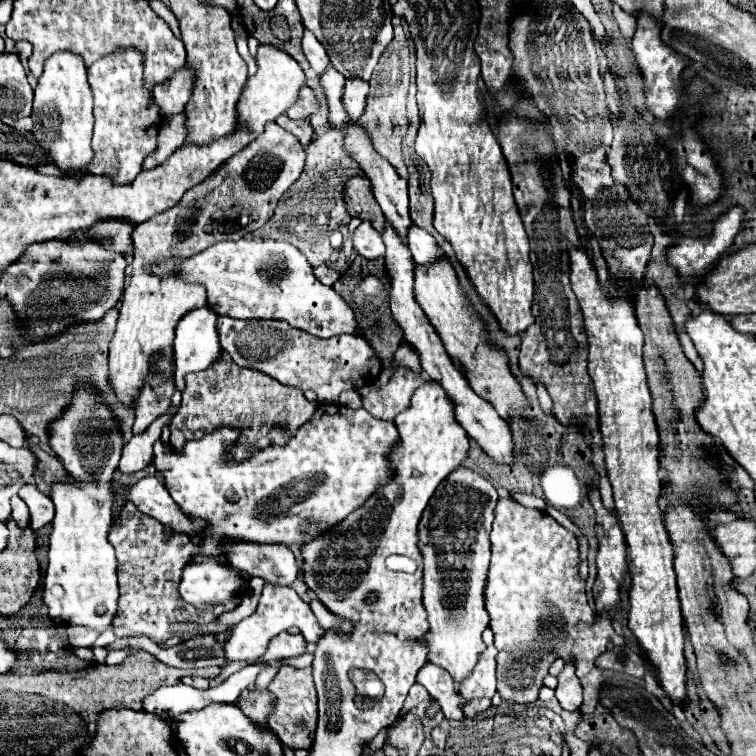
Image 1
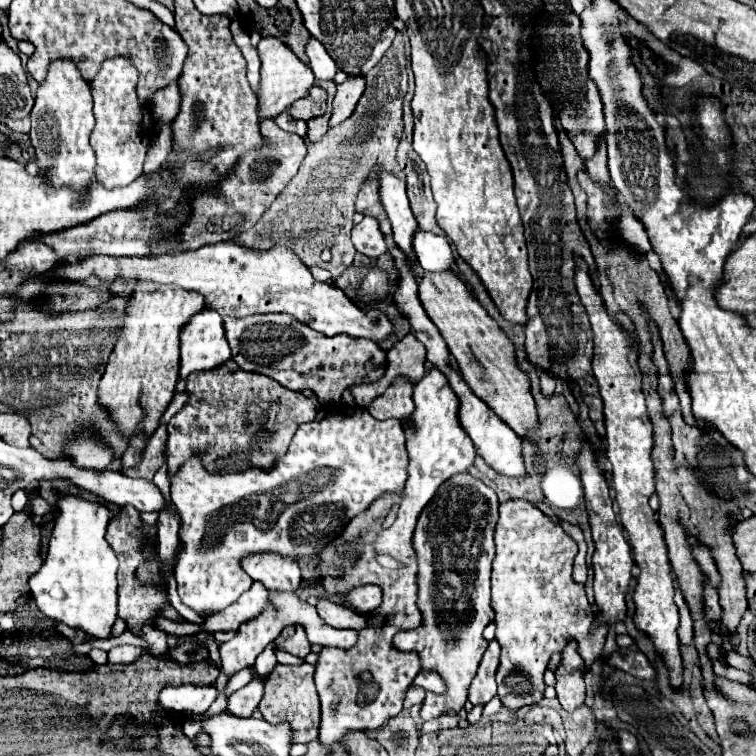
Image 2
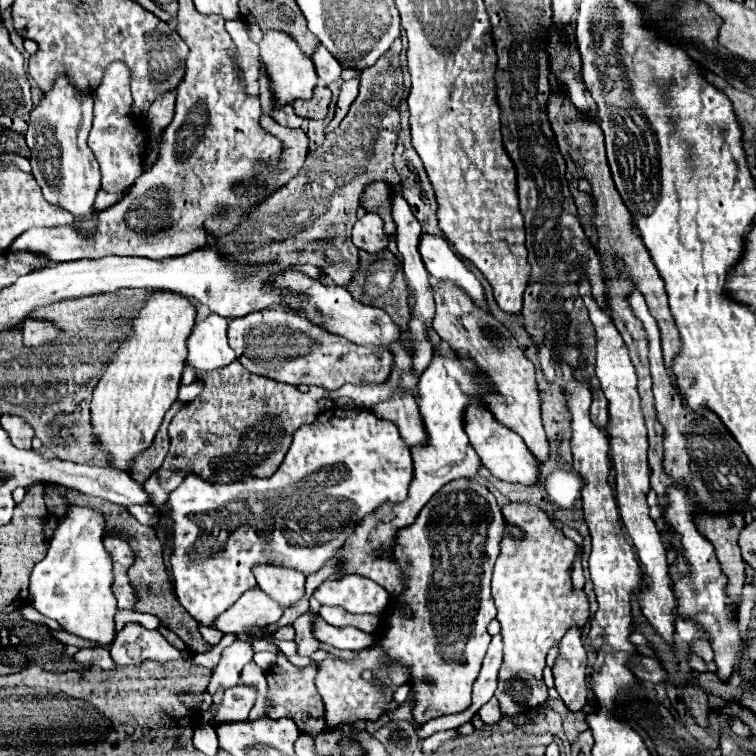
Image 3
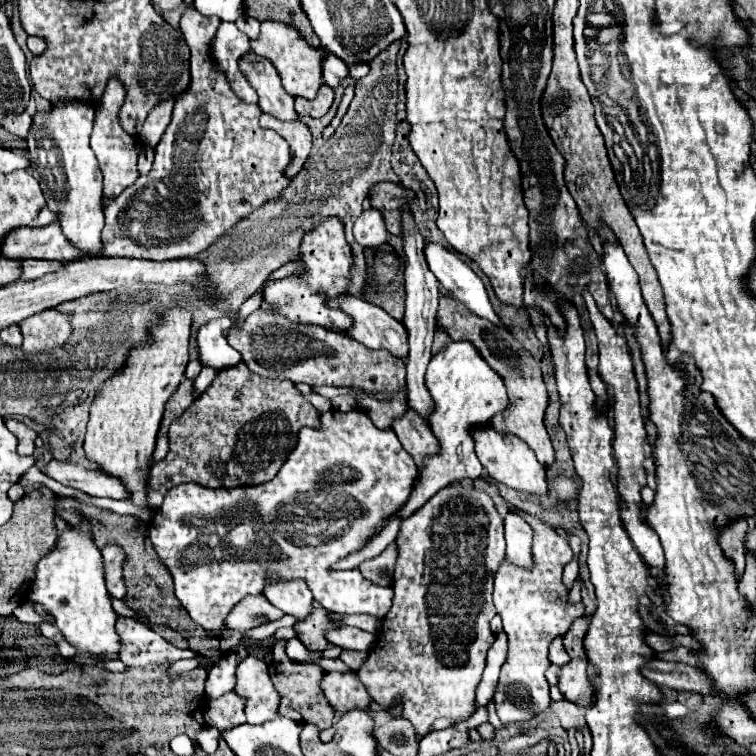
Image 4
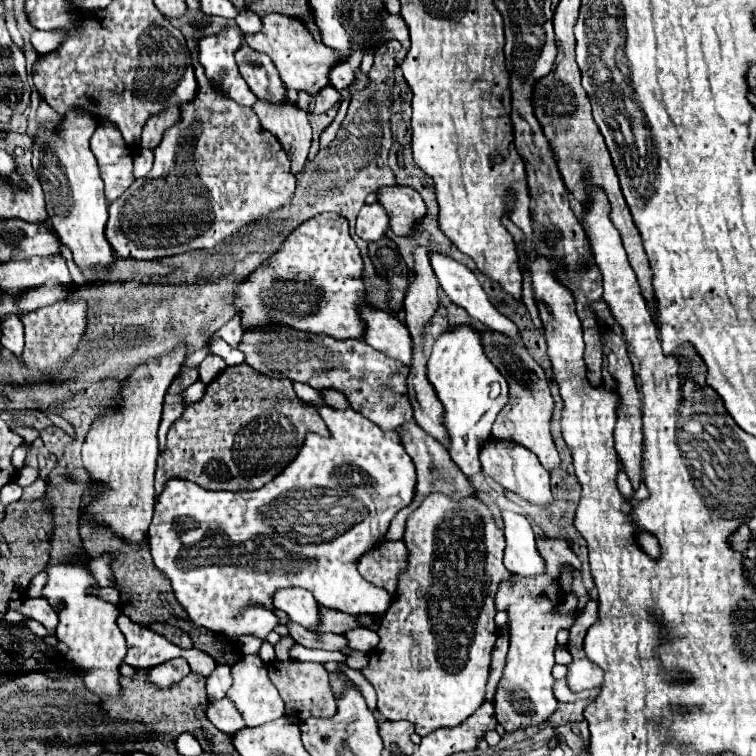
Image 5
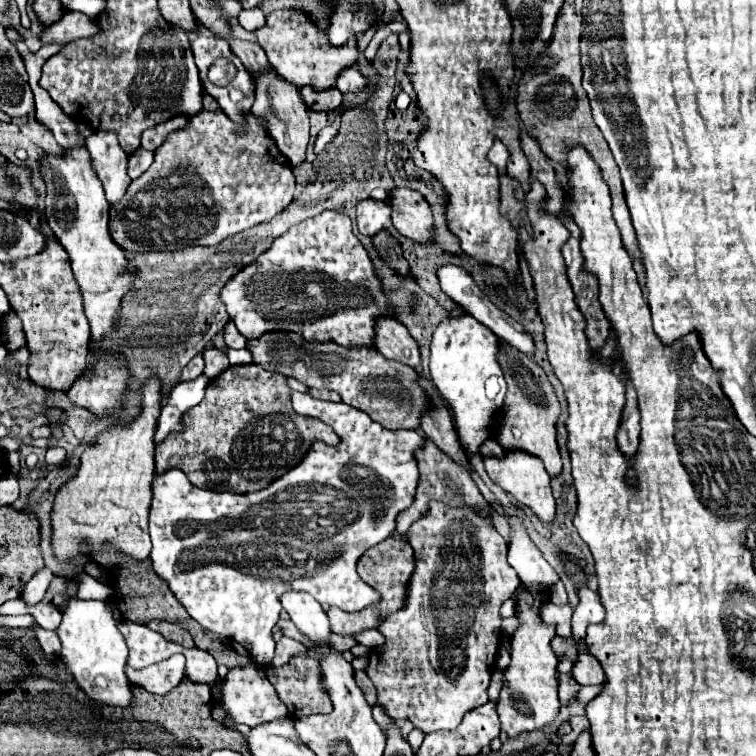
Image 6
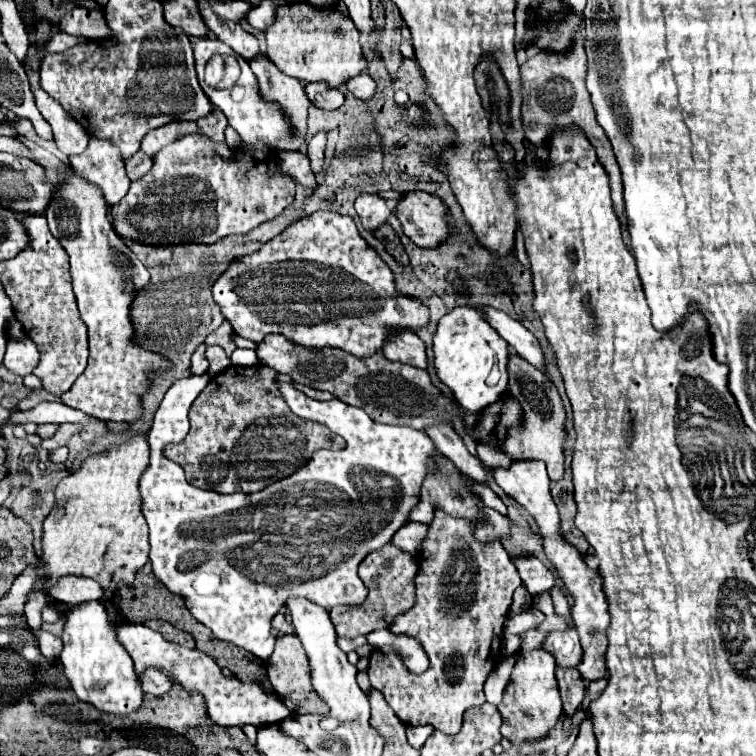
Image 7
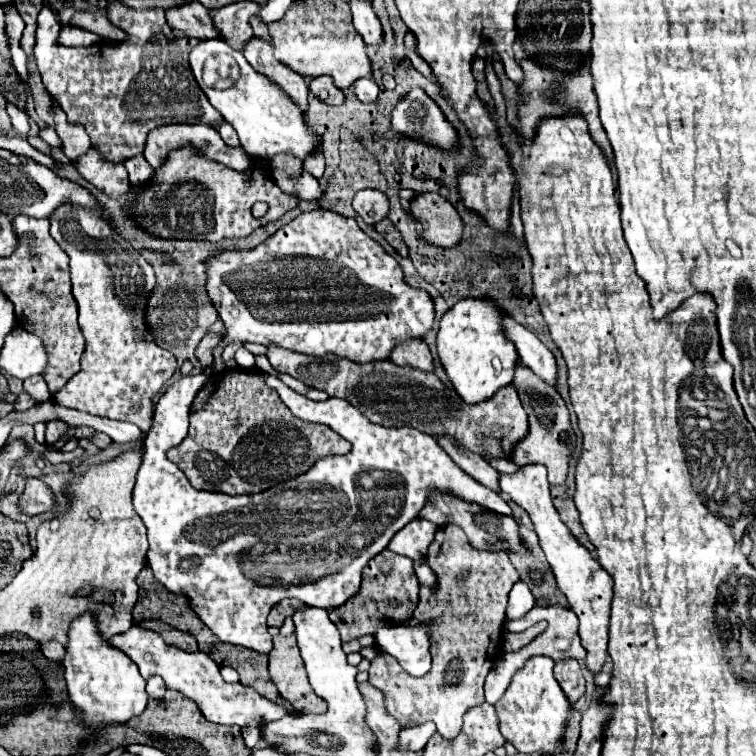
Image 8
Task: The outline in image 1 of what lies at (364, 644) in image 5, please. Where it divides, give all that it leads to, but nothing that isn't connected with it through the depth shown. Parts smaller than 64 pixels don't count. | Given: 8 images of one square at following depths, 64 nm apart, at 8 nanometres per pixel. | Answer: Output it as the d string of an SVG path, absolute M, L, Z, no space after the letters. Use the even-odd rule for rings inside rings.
M266 584L262 590L262 596L258 600L258 608L252 616L244 618L240 624L234 626L232 636L226 640L224 650L228 656L228 662L234 660L256 660L266 650L268 642L278 636L280 632L288 630L290 626L300 628L306 642L316 642L320 636L324 636L324 628L318 626L316 616L312 614L310 606L298 598L298 594L290 586L278 586L278 584Z

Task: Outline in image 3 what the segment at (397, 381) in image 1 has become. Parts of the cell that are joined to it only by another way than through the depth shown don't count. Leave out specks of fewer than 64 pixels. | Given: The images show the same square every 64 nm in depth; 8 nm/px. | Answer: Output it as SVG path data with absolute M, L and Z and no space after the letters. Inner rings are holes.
M396 390L386 402L372 406L372 412L382 420L394 420L408 446L422 444L426 440L418 404L416 404L412 392Z

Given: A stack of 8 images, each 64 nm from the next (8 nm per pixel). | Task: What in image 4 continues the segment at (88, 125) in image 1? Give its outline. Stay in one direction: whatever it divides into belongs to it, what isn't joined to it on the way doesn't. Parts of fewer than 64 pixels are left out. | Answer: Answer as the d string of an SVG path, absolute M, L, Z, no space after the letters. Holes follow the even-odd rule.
M80 100L52 104L48 112L36 112L26 142L30 150L30 172L40 182L48 208L60 218L60 226L72 244L94 256L100 250L100 232L104 228L102 208L102 172L88 144L94 126L94 108Z

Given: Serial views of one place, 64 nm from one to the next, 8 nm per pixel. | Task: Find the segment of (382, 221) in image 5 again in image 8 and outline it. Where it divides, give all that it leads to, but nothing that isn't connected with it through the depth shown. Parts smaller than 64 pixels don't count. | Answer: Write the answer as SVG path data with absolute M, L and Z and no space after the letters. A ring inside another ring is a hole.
M360 190L356 196L354 196L354 210L358 212L358 216L374 226L378 224L382 218L388 216L388 196L380 190Z

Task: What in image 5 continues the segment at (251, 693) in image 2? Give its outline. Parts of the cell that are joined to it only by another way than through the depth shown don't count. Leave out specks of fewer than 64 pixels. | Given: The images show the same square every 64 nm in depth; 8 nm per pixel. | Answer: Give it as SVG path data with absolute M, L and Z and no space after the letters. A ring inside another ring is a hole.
M225 696L222 700L208 704L206 716L218 730L226 734L234 734L236 730L240 730L240 726L244 726L244 720L240 720L238 713L232 700Z

